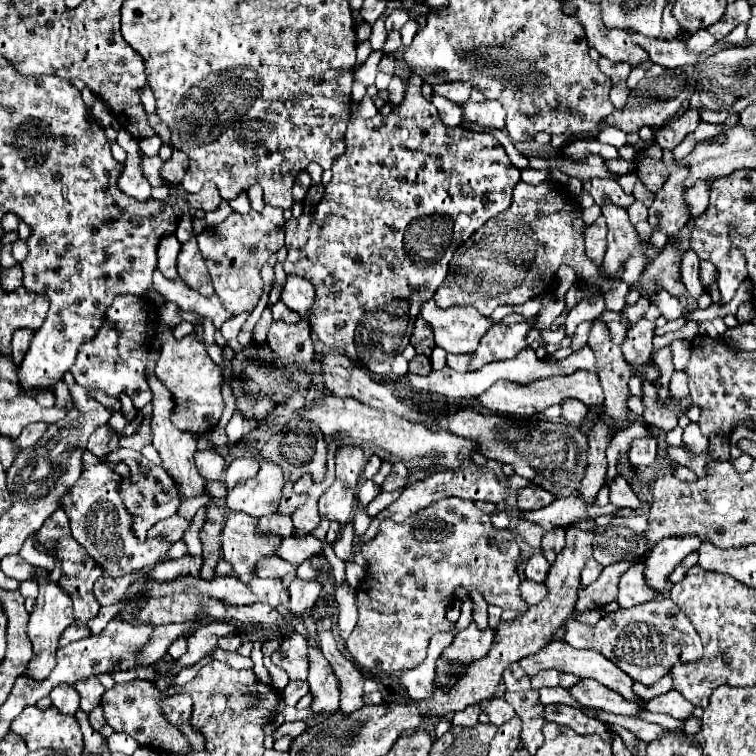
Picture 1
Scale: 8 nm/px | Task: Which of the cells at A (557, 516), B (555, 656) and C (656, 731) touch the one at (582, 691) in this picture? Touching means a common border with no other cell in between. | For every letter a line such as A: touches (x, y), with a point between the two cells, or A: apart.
A: apart
B: touches (612, 690)
C: touches (616, 713)

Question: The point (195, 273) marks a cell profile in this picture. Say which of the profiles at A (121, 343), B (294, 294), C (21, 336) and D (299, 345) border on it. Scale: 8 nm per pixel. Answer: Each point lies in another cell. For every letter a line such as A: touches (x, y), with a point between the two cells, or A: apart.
A: apart
B: apart
C: apart
D: apart

